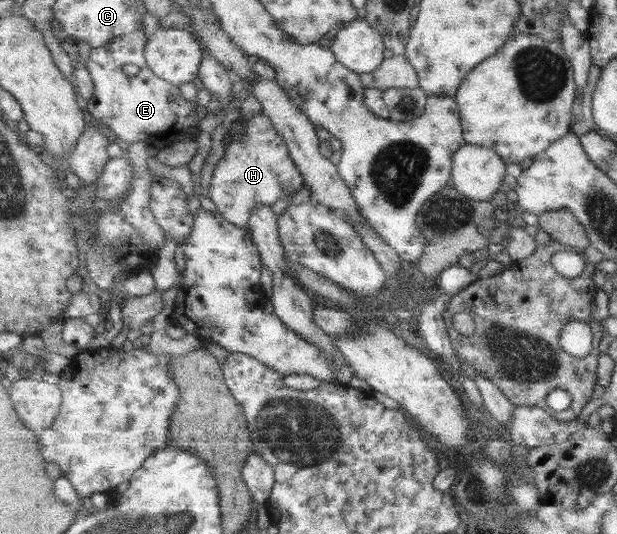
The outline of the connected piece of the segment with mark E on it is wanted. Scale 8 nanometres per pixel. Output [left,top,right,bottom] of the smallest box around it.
[85,32,201,150]

